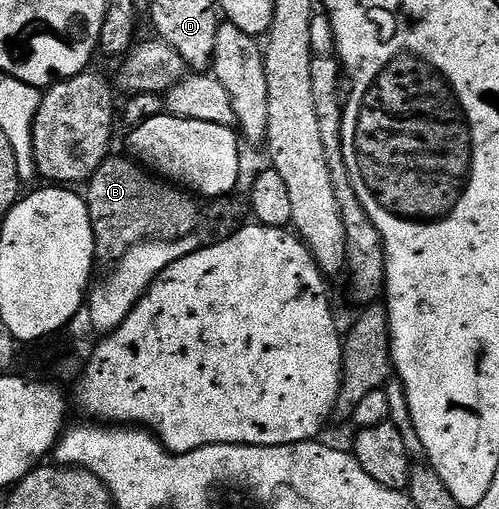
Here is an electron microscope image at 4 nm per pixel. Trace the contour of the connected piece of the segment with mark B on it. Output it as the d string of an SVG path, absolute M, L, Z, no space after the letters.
M104 160L83 192L91 214L97 260L101 262L121 260L126 250L143 240L176 240L194 235L199 228L199 204L197 208L198 201L188 191L154 178L144 167L129 160Z

